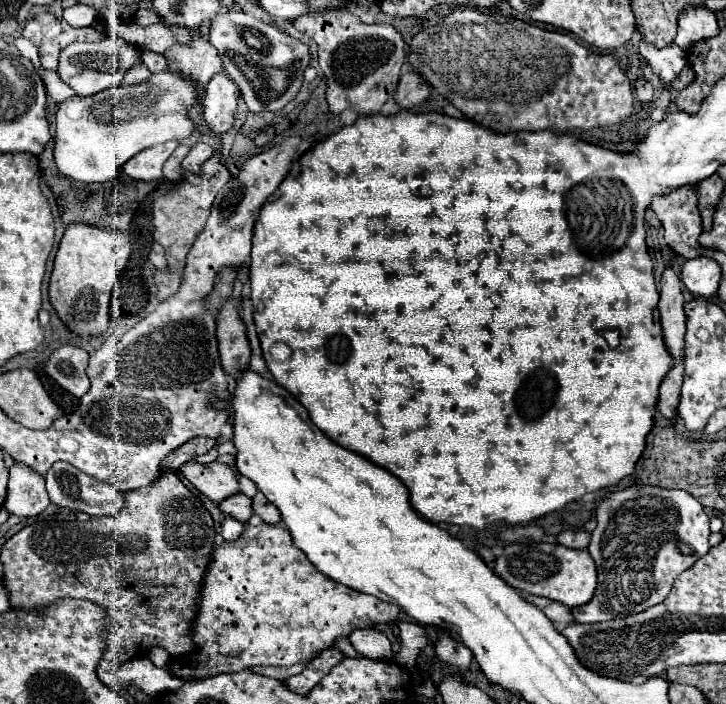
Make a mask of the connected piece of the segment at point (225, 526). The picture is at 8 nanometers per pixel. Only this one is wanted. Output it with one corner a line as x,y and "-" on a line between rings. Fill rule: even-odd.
226,518
222,522
222,536
224,536
224,540
236,540
236,538
242,536
242,532
244,532
244,524
242,522
238,522
234,518

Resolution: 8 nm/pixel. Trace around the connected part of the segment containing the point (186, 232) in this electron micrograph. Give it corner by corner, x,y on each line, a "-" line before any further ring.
212,156
202,174
194,176
190,172
184,174
184,182
180,182
180,188
174,188
167,194
161,195
152,206
152,224
154,224
154,240
164,248
166,260
170,266
168,274
156,274
156,286
158,286
158,298
166,300
168,296
176,294
182,282
182,270
186,264
186,254
196,238
196,234
206,224
206,218
210,214
210,206
214,202
216,192
230,180
230,172
220,164
218,156

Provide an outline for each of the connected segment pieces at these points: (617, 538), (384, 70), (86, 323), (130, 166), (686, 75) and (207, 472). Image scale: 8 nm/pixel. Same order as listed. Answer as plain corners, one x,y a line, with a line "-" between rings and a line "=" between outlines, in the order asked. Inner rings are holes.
634,484
626,490
614,492
604,502
600,502
600,506
596,508
596,522
598,526
592,532
588,552
592,554
598,568
598,588
592,602
578,606
578,610
572,610
574,618
580,624
624,618
636,612
644,612
646,608
662,602
668,596
672,582
710,550
710,518
704,512
704,506
684,490
=
346,8
308,12
292,20
294,28
316,40
320,68
326,76
326,100
332,114
352,110
356,114
378,114
396,90
400,70
406,62
404,38
390,24
364,24
=
74,222
66,228
50,278
50,302
74,334
86,338
102,334
108,328
112,288
116,286
120,272
126,268
130,254
132,242
128,232
90,226
86,222
=
170,141
162,146
154,146
150,150
142,150
142,154
138,154
138,158
132,158
124,166
124,172
136,180
160,180
164,176
162,174
164,162
168,160
168,156
178,145
178,142
=
686,66
682,72
680,72
680,76
670,84
674,90
682,90
686,84
690,84
694,80
694,70
690,70
690,66
=
186,462
178,468
178,472
206,498
214,502
222,502
230,494
238,492
238,478
236,472
222,464
222,462
210,462
210,464
198,464
198,462

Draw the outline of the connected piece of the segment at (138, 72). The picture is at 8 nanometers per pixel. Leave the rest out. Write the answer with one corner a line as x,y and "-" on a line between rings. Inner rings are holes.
136,64
136,66
132,66
130,70
126,70
126,76
124,76
124,82
126,84
138,84
138,82
142,82
142,80
146,80
150,76
150,70
144,66
144,64

